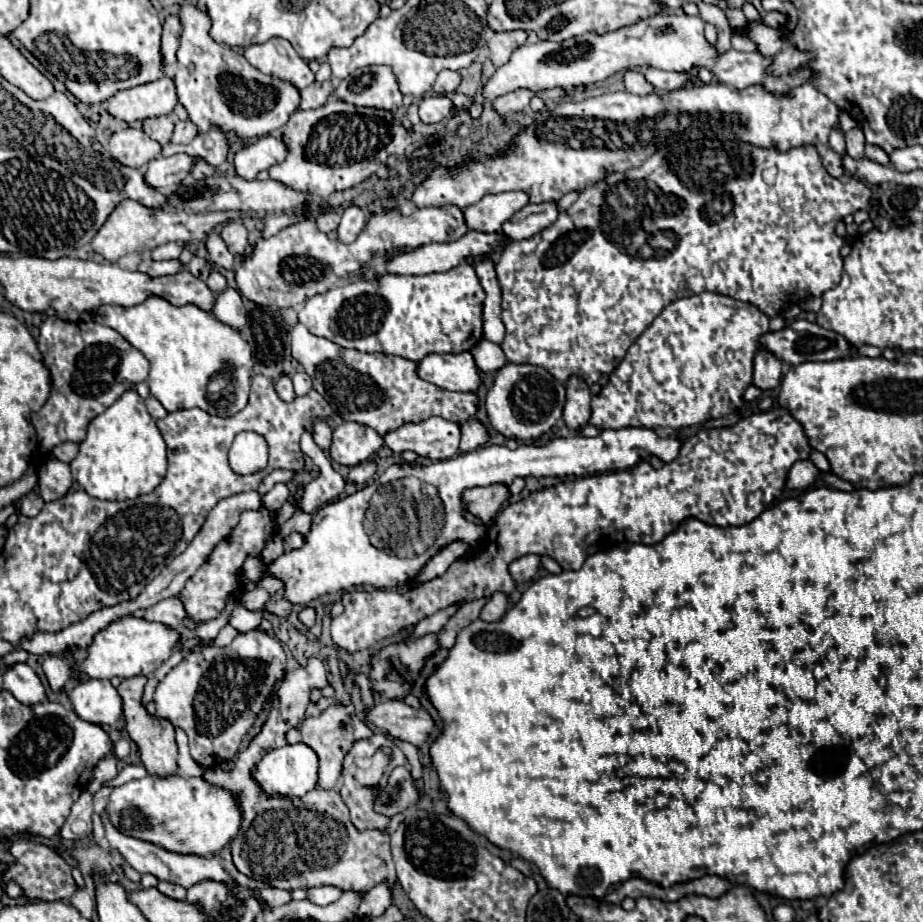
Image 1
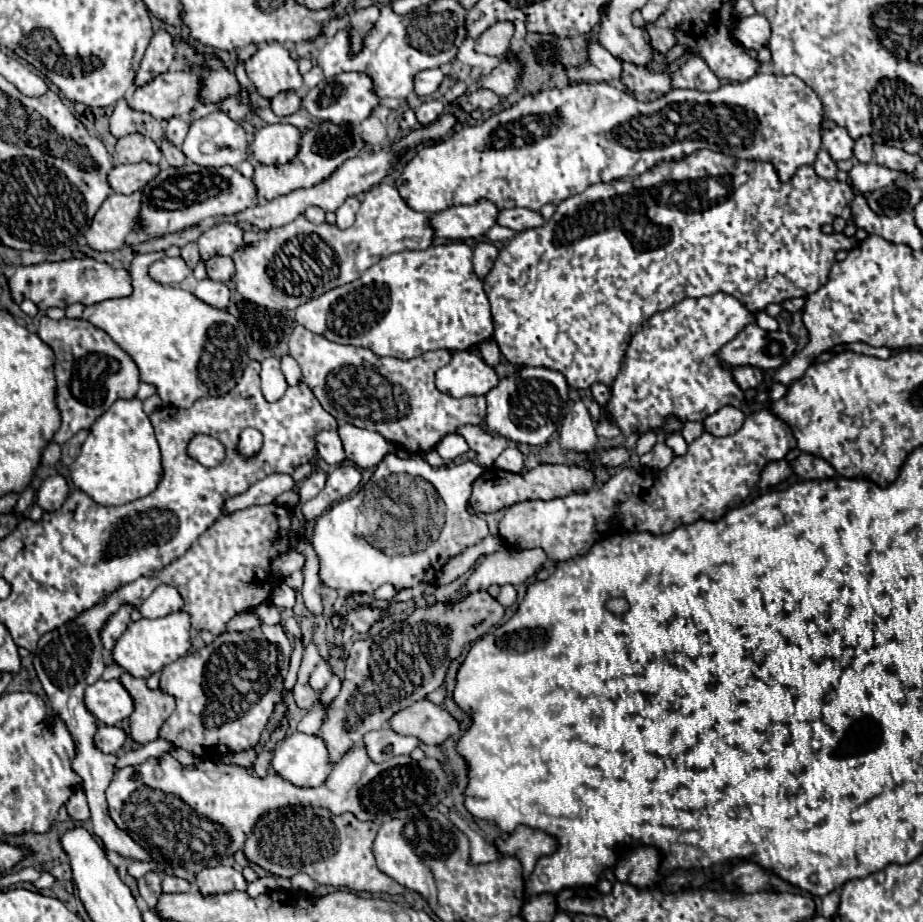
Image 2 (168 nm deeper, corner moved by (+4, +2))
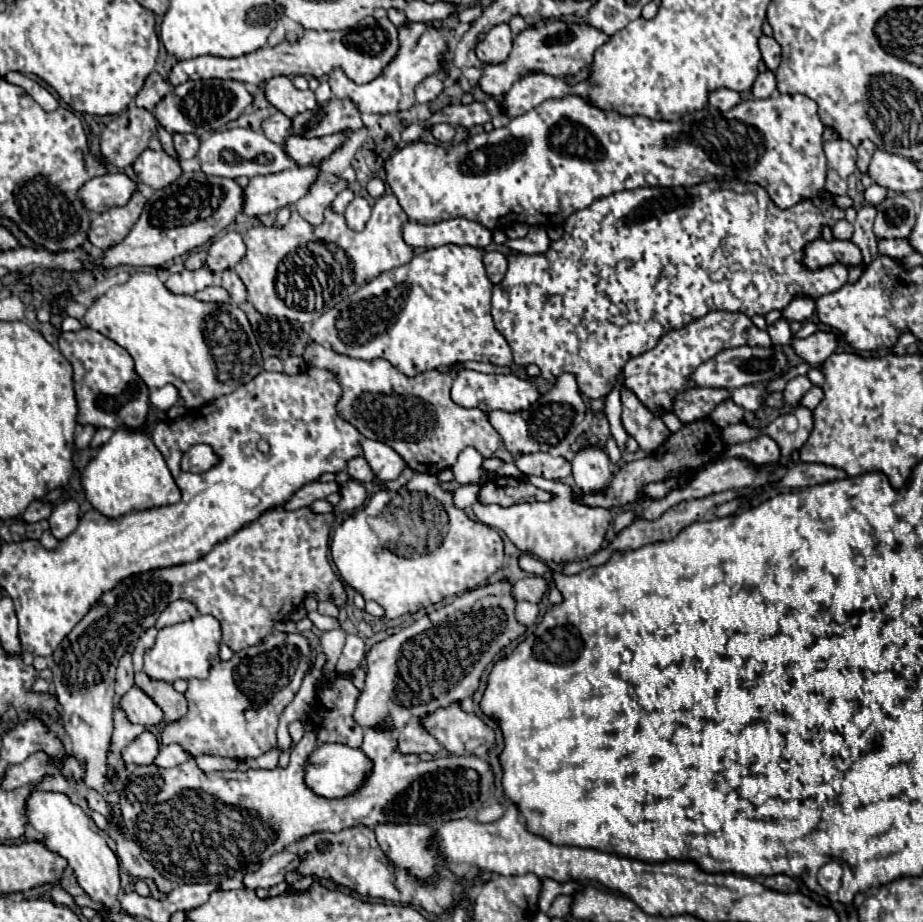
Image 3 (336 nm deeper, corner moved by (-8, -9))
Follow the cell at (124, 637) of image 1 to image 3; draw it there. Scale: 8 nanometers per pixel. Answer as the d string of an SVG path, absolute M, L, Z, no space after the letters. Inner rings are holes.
M198 615L190 621L160 629L156 645L144 657L144 671L154 679L170 683L174 683L176 679L206 679L212 659L218 657L220 639L222 627L220 621L212 615Z

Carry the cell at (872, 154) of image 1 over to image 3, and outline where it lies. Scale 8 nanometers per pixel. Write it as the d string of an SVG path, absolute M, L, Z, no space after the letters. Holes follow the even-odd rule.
M862 141L858 147L858 159L856 159L856 167L858 167L858 171L866 171L868 169L868 165L870 165L870 157L872 157L872 153L874 153L874 143L872 141Z

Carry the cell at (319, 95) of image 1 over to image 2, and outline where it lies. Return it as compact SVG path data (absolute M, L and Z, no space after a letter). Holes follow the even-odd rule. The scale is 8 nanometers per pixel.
M288 90L288 92L282 92L278 96L272 98L272 112L276 116L290 116L290 114L296 114L301 112L306 115L309 119L317 122L308 112L302 107L302 94L298 90Z

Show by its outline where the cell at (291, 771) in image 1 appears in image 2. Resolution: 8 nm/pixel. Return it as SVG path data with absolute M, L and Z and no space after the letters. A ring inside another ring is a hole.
M294 732L282 740L272 758L272 770L300 788L320 786L330 774L328 752L318 736Z

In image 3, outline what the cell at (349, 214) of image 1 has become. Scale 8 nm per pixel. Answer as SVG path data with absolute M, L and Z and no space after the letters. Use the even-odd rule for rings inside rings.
M356 197L346 207L344 217L352 229L362 229L362 225L366 225L366 221L370 219L370 203L364 197Z

